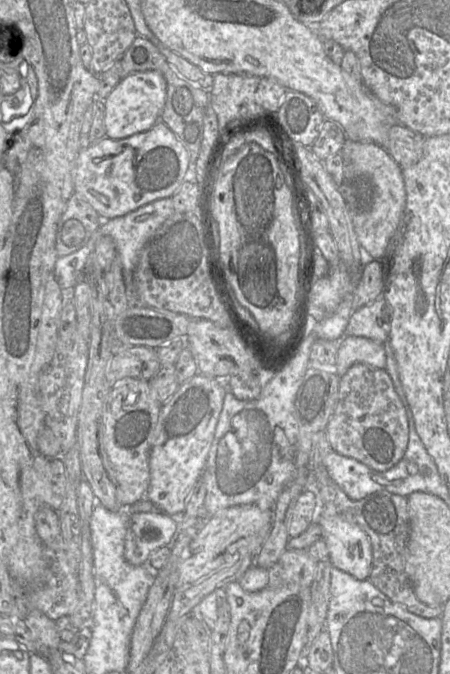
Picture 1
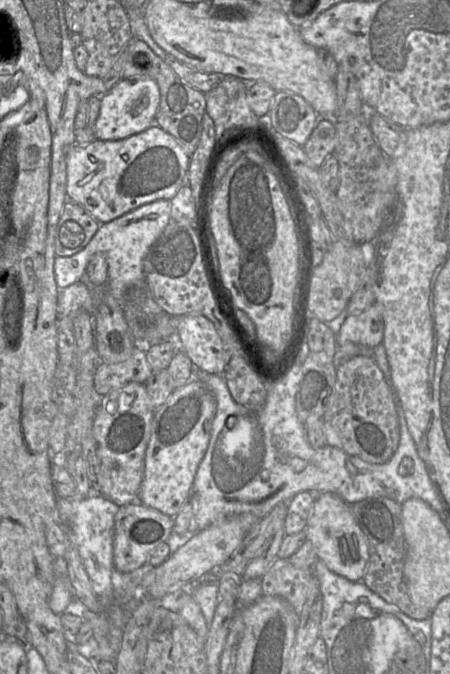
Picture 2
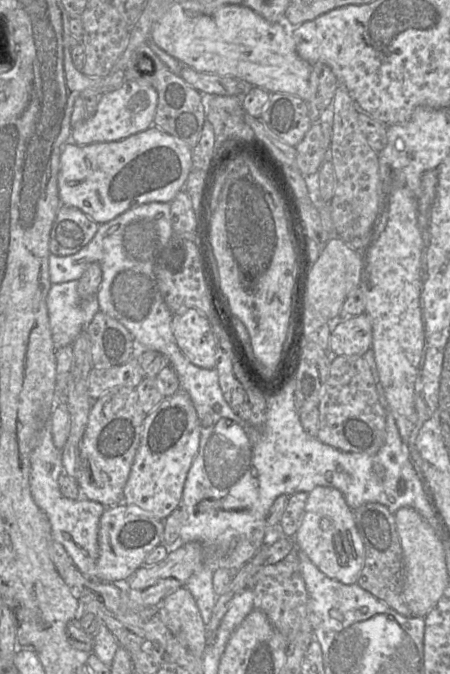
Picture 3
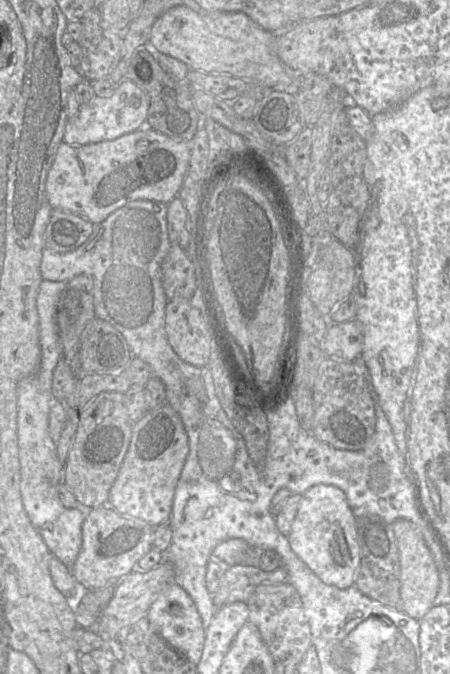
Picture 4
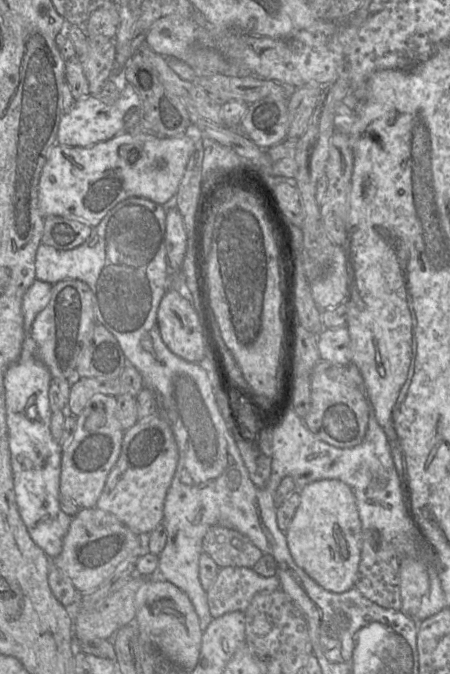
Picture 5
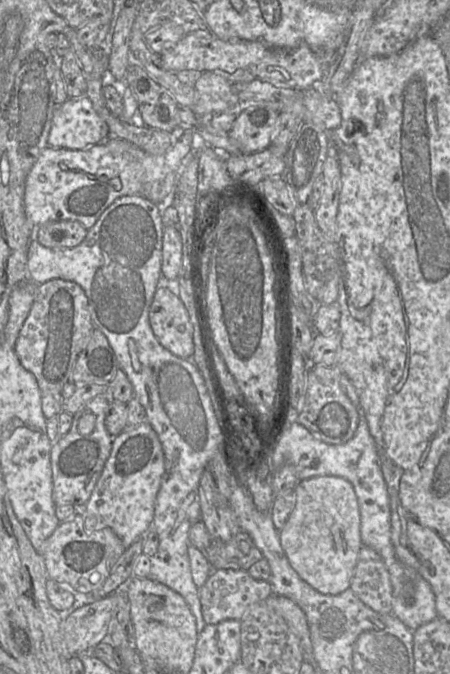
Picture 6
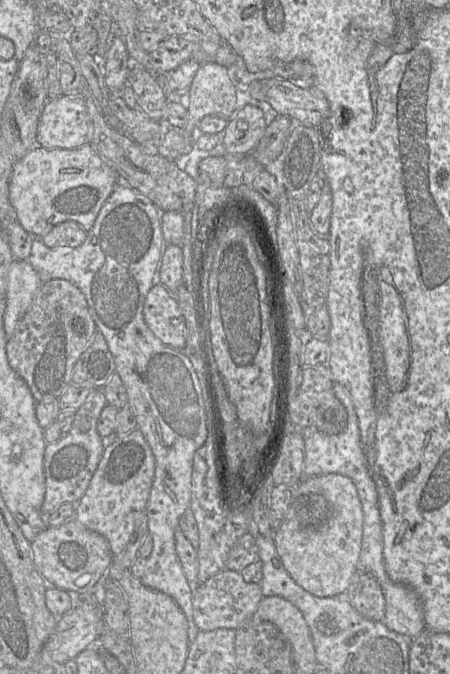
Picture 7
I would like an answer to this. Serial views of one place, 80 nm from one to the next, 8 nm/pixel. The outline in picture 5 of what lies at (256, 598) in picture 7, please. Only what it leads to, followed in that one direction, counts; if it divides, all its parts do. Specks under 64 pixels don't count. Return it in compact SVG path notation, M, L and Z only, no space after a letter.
M247 567L221 568L214 584L206 591L210 614L212 618L218 618L229 612L244 612L256 594L275 590L279 588L279 585L279 579L276 575L263 577L252 568Z

